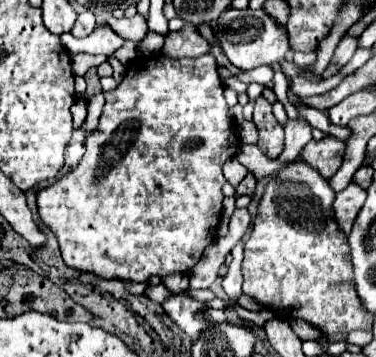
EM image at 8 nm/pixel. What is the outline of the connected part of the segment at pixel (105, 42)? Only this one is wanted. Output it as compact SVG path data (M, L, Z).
M97 26L89 36L77 39L70 32L61 35L61 43L65 50L69 50L69 54L105 54L111 56L117 48L121 48L125 44L123 38L119 38L119 34L107 26Z

